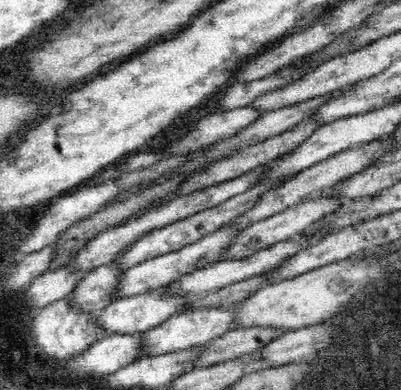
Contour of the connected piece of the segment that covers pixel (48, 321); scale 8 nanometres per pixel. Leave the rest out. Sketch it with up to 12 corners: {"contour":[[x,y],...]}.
{"contour":[[70,295],[44,306],[29,335],[51,358],[71,358],[109,335]]}

